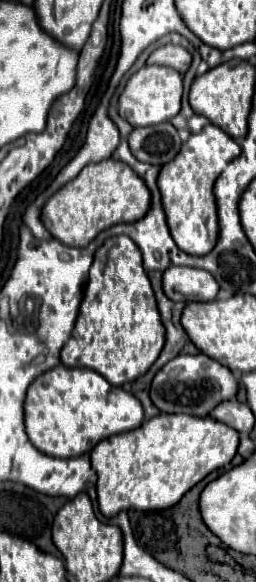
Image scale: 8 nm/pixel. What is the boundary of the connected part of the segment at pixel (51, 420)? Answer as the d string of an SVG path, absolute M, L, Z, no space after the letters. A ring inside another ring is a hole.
M58 365L40 375L28 389L26 433L36 449L52 457L80 457L90 453L102 439L132 431L142 425L142 403L128 391L110 385L92 369L70 369Z

